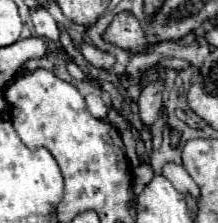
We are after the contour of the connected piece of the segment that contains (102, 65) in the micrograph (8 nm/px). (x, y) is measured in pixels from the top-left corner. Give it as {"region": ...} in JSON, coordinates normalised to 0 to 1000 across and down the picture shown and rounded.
{"region":[[[367,197],[367,233],[385,242],[385,260],[394,260],[422,296],[440,296],[440,305],[459,305],[459,314],[505,314],[505,305],[532,287],[532,260],[523,260],[514,242],[468,233],[468,224],[450,224],[450,215],[413,206],[413,197]]]}

